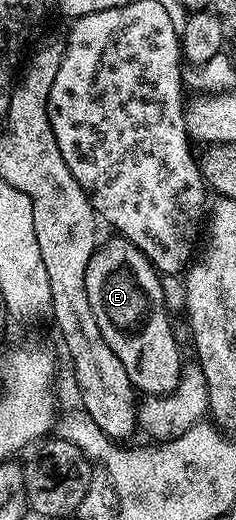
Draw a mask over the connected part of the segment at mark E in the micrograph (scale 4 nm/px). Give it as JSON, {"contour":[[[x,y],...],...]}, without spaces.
{"contour":[[[119,234],[111,238],[113,240],[108,240],[105,244],[103,241],[97,247],[86,266],[86,298],[90,298],[90,310],[94,310],[94,317],[97,318],[106,345],[114,350],[122,366],[129,372],[135,391],[145,397],[167,396],[169,392],[175,392],[180,381],[182,344],[173,332],[173,318],[168,317],[168,304],[164,301],[165,281],[161,273],[144,257],[142,250],[138,250],[138,246]]]}

